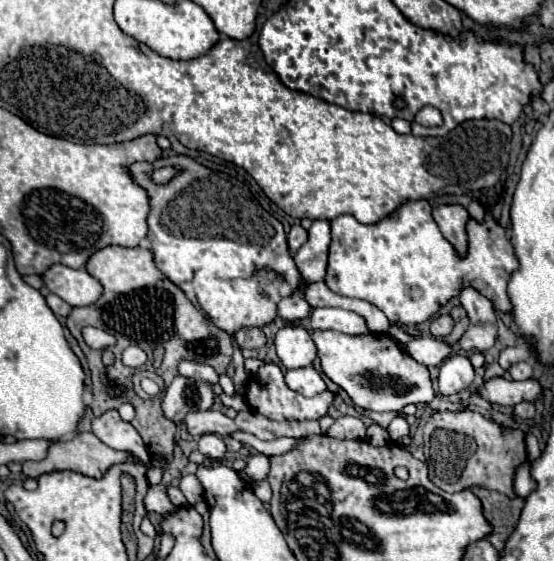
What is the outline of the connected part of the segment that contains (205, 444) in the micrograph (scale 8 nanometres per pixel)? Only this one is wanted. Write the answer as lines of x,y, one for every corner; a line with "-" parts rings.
208,433
208,435
202,435
202,437
198,439
198,451
200,451
204,457
208,457
208,459
218,461
218,459
224,457
226,445
224,445
224,441
222,441
220,435

